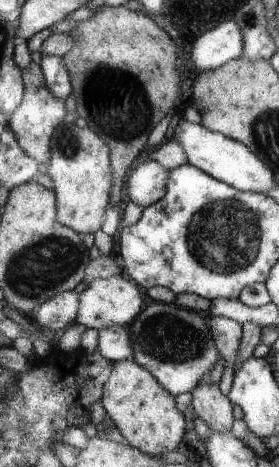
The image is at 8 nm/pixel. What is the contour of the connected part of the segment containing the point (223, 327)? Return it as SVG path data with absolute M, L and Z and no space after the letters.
M208 314L207 324L210 333L213 334L213 342L216 344L217 350L226 360L226 368L224 368L219 388L224 395L228 395L232 389L235 374L233 367L240 347L242 328L238 322L221 315Z

